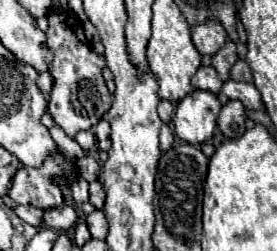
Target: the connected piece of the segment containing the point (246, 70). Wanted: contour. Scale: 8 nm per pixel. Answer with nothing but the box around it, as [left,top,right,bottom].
[230,61,252,83]

